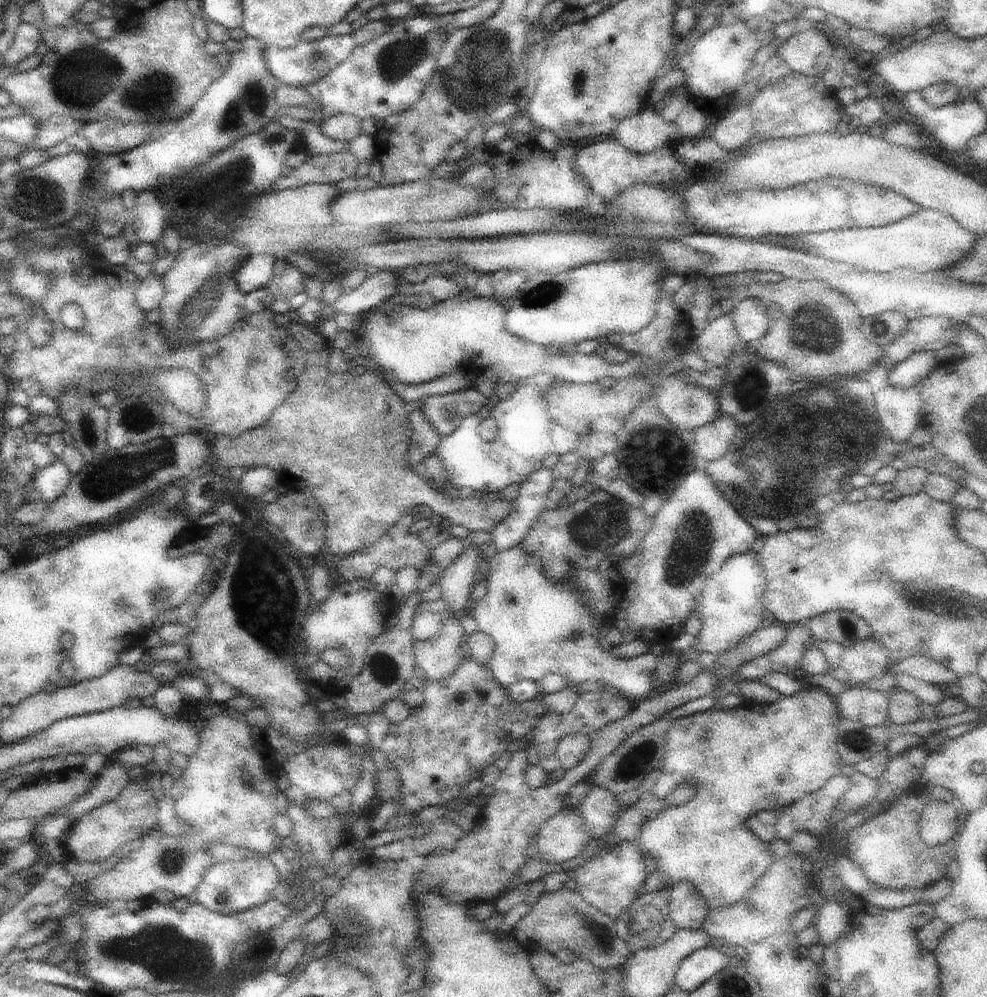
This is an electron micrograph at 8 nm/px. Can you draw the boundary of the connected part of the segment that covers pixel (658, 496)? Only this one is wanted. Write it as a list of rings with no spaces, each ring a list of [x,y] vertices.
[[[645,400],[635,408],[623,428],[617,434],[615,460],[619,464],[619,480],[627,484],[631,490],[643,496],[643,512],[647,518],[655,518],[661,506],[667,502],[671,492],[695,470],[699,468],[693,454],[693,432],[685,432],[663,416],[663,412],[655,406],[655,400]]]

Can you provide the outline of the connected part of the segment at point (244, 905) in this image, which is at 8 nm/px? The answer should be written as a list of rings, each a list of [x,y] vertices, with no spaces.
[[[257,856],[257,858],[245,858],[237,862],[215,862],[205,872],[201,884],[195,888],[193,902],[201,904],[211,912],[231,916],[269,902],[271,898],[275,898],[277,886],[279,886],[279,874],[267,858]]]

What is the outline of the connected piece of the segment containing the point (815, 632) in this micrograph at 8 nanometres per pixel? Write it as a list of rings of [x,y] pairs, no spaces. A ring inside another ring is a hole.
[[[825,612],[815,616],[809,624],[811,636],[823,644],[823,642],[835,642],[841,644],[843,648],[851,644],[859,644],[867,638],[873,638],[873,632],[869,630],[867,622],[853,612]]]

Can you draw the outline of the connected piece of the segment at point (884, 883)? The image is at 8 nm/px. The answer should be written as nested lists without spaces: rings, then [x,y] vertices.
[[[915,782],[909,786],[909,790],[903,790],[899,796],[895,796],[895,800],[891,800],[887,808],[879,810],[877,814],[863,820],[863,824],[853,826],[843,834],[843,846],[847,850],[847,858],[853,864],[857,864],[863,870],[865,878],[877,884],[879,888],[921,890],[935,884],[939,878],[945,876],[947,864],[951,864],[951,860],[957,858],[957,850],[955,850],[957,836],[949,838],[947,844],[929,848],[921,840],[919,822],[921,822],[921,810],[929,802],[941,802],[941,800],[949,802],[957,810],[957,818],[963,824],[967,816],[967,808],[963,808],[961,800],[957,800],[953,792],[939,786]]]

